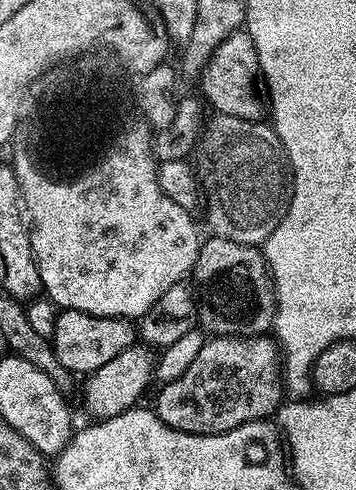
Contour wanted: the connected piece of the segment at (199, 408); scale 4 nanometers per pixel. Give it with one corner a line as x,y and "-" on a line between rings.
270,335
261,336
216,336
208,339
202,346
201,351
197,353
197,358
193,358
193,362
189,365
189,370
185,370
185,374
181,374
181,378
177,378
173,382
162,385
158,390
159,401
153,404
153,410
163,419
166,424
173,426
173,430
181,430
189,434
197,434
198,436
212,436
213,434
221,434
233,430
242,424
248,424
254,420
267,420
274,417
278,413
280,404
284,403
283,396
284,377
281,375
281,352
277,347
276,341

